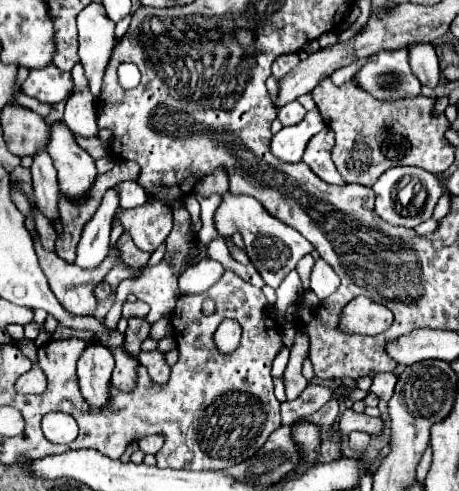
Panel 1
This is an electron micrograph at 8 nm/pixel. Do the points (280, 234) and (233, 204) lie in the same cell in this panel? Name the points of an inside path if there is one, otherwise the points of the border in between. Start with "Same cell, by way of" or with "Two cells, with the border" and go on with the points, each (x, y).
Same cell, by way of (254, 217)

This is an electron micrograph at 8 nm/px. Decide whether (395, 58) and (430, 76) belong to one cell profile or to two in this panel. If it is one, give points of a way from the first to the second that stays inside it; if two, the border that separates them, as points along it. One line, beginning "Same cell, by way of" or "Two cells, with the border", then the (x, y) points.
Two cells, with the border (408, 46), (409, 60), (412, 66), (412, 71), (414, 71), (416, 77), (418, 77), (418, 79), (420, 80), (421, 85)

